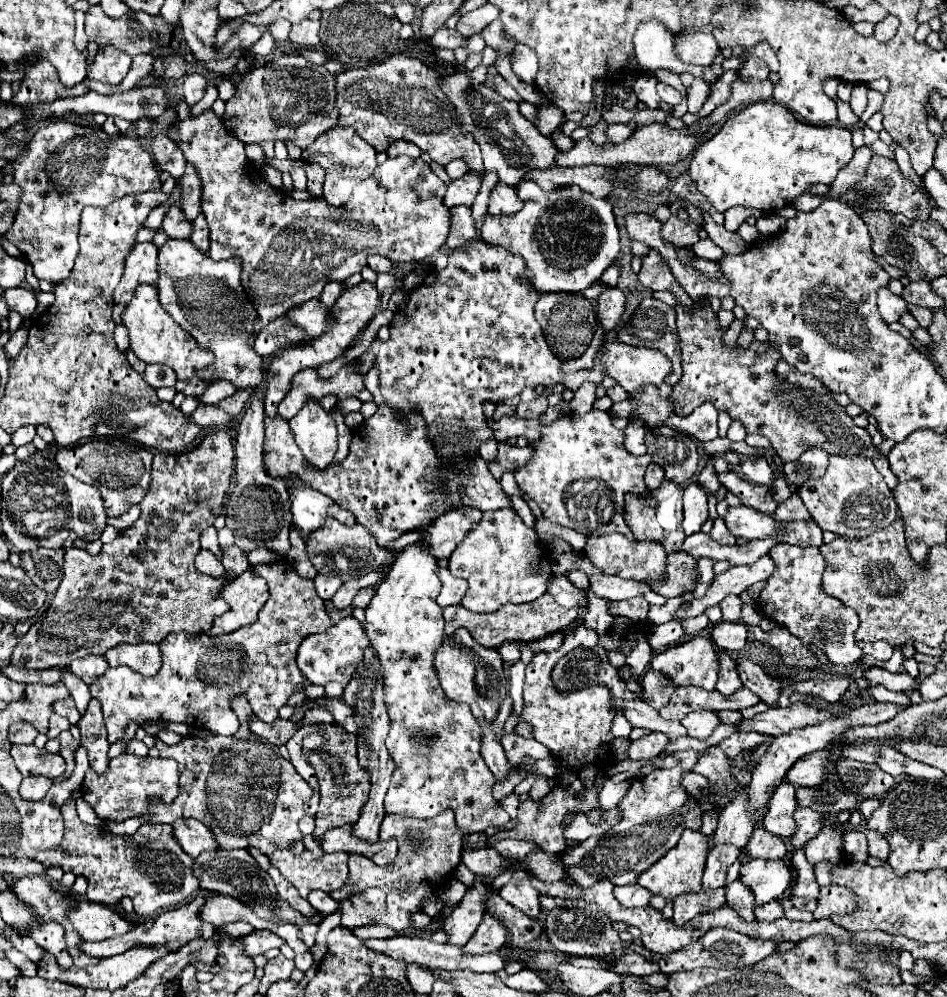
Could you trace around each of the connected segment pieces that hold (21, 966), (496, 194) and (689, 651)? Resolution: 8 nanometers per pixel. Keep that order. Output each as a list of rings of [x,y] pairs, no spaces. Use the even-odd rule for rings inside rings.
[[[6,950],[6,958],[20,970],[22,976],[36,976],[36,964],[22,952],[18,950]]]
[[[498,182],[490,194],[488,212],[490,214],[512,214],[522,208],[522,202],[516,196],[514,186],[506,186],[504,182]]]
[[[695,637],[652,656],[650,668],[664,674],[676,688],[698,686],[704,690],[714,690],[717,682],[717,649],[709,643],[709,638]]]

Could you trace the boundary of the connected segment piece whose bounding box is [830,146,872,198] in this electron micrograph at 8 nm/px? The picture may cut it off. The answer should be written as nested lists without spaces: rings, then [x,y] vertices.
[[[862,146],[862,148],[856,150],[852,162],[838,172],[836,182],[830,186],[832,198],[840,198],[840,196],[846,194],[854,184],[858,184],[860,180],[866,178],[866,170],[868,170],[870,158],[872,158],[872,150],[870,150],[868,146]]]

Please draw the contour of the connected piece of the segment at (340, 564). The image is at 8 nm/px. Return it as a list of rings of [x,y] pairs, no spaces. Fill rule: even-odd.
[[[326,518],[326,524],[322,526],[322,530],[314,532],[314,538],[310,538],[310,542],[306,542],[308,554],[312,558],[312,564],[318,572],[326,574],[326,576],[338,576],[342,582],[350,580],[350,578],[360,578],[366,572],[382,572],[386,574],[394,554],[392,550],[378,546],[376,538],[372,536],[372,532],[362,526],[360,522],[356,522],[352,528],[334,520],[334,518]]]

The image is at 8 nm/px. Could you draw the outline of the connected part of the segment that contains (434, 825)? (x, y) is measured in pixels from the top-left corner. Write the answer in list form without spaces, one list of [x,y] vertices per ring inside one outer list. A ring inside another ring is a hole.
[[[444,810],[430,820],[416,820],[398,814],[386,814],[380,826],[380,838],[396,838],[398,840],[398,856],[388,866],[376,866],[372,860],[359,854],[349,854],[348,882],[354,884],[352,894],[370,886],[382,888],[386,892],[386,914],[372,914],[366,916],[358,912],[350,900],[342,900],[342,926],[356,928],[356,926],[372,926],[382,924],[394,930],[402,930],[408,926],[408,914],[420,908],[420,900],[424,896],[435,894],[436,890],[430,884],[440,884],[446,880],[450,870],[460,864],[462,848],[464,848],[464,832],[456,826],[456,818],[452,810]]]

